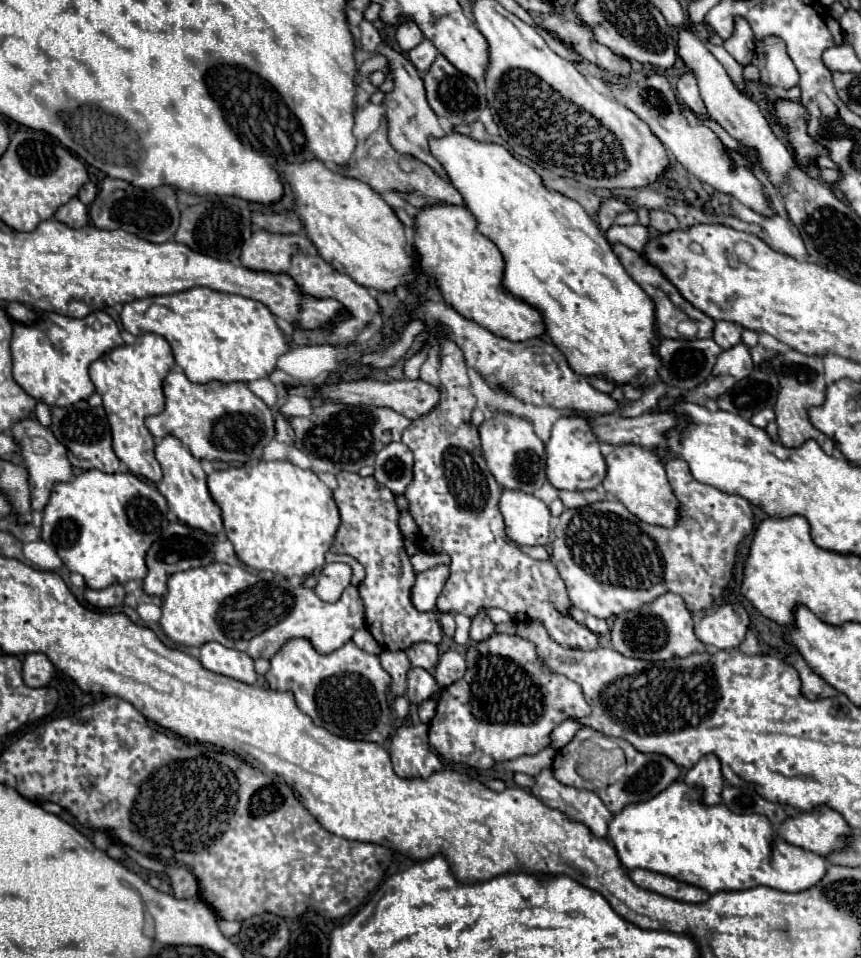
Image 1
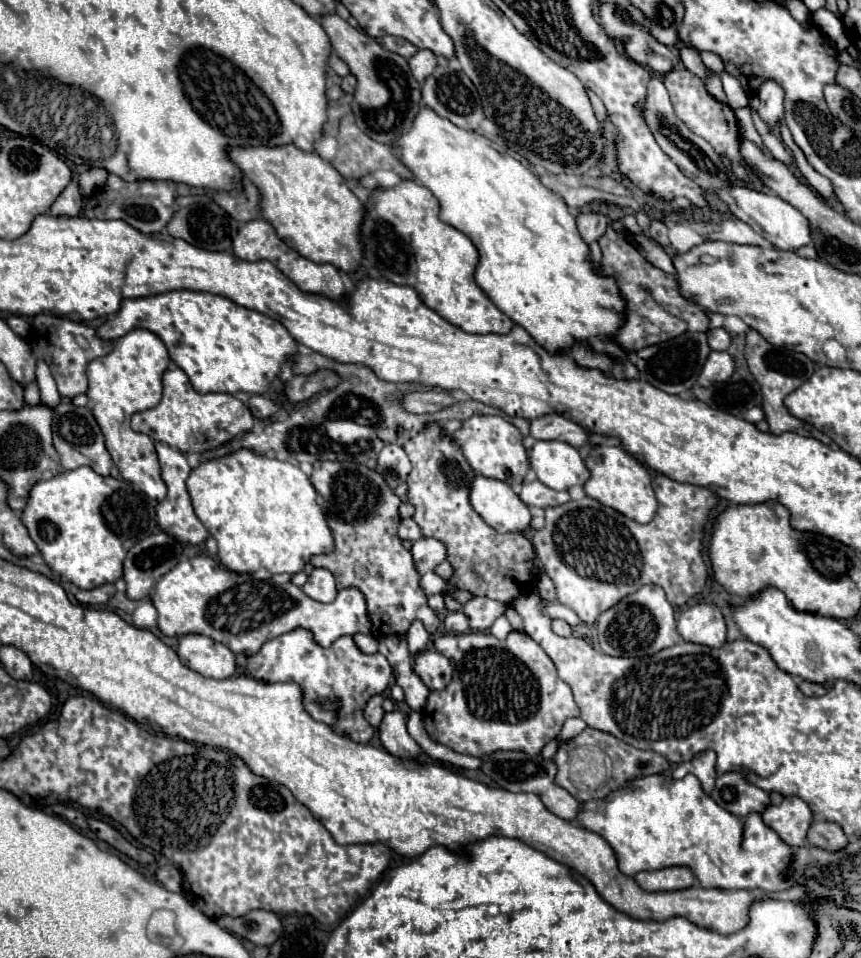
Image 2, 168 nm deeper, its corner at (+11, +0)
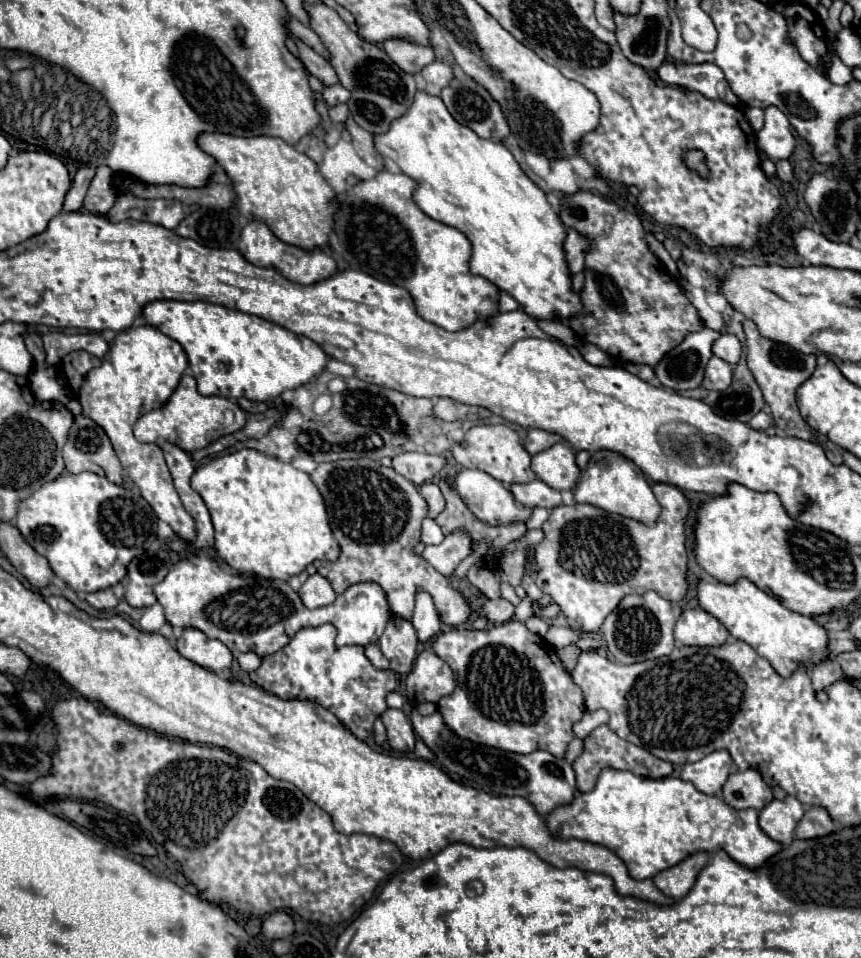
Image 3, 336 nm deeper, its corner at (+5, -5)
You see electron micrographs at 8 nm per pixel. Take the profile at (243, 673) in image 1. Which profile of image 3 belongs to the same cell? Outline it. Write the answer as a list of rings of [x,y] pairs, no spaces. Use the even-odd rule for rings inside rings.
[[[183,628],[183,634],[177,638],[177,650],[187,660],[213,672],[227,670],[233,662],[233,654],[223,642],[207,638],[197,628]]]

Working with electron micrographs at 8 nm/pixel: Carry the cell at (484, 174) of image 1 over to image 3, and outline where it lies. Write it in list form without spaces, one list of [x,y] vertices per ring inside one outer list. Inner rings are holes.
[[[419,90],[415,92],[411,108],[399,116],[399,120],[395,120],[395,124],[391,124],[383,136],[373,136],[373,144],[381,156],[391,158],[403,174],[417,182],[413,200],[427,216],[461,230],[469,238],[471,274],[483,276],[499,290],[509,292],[535,320],[555,320],[555,316],[559,316],[559,320],[567,320],[581,312],[581,300],[579,294],[571,290],[571,276],[563,256],[563,240],[567,230],[559,216],[551,210],[545,192],[527,178],[513,154],[501,142],[477,136],[449,114],[441,98]]]

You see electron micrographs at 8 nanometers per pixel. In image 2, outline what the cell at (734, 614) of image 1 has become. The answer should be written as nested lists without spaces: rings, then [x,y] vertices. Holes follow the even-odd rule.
[[[693,605],[681,611],[677,621],[677,631],[685,641],[707,645],[707,647],[723,647],[727,641],[725,617],[715,605]]]

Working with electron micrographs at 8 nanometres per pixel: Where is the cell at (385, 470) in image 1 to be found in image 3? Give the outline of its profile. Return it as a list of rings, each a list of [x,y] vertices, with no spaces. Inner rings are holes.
[[[403,452],[393,458],[393,468],[417,486],[433,480],[441,472],[443,464],[445,464],[443,456],[417,454],[417,452]]]

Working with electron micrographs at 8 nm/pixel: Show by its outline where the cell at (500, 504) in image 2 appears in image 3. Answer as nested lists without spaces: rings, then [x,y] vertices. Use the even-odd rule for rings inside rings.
[[[459,470],[455,474],[455,490],[461,496],[461,500],[467,504],[467,508],[475,514],[475,518],[479,518],[481,522],[485,522],[489,526],[501,526],[501,524],[509,524],[509,522],[517,522],[517,520],[527,522],[531,518],[531,510],[521,508],[513,500],[513,494],[499,480],[491,478],[483,470]]]

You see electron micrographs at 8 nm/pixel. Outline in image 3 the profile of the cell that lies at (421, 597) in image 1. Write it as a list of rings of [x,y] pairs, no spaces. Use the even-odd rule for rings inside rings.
[[[455,530],[445,536],[443,544],[439,546],[425,546],[423,558],[441,574],[451,576],[453,570],[459,566],[461,560],[465,560],[471,554],[471,536],[469,532]]]

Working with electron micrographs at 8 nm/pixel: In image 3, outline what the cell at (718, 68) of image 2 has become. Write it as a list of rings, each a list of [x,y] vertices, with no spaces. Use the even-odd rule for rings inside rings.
[[[665,62],[665,64],[661,64],[657,74],[669,86],[695,90],[709,100],[721,100],[735,108],[743,108],[741,100],[731,92],[723,72],[715,64]]]

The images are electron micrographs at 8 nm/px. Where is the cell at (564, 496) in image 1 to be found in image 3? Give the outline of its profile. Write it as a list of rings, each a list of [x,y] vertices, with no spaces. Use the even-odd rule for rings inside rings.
[[[533,480],[533,482],[525,482],[525,484],[509,484],[507,486],[515,498],[515,502],[527,506],[527,508],[535,508],[535,506],[543,506],[547,510],[559,506],[561,500],[561,492],[547,486],[543,480]]]

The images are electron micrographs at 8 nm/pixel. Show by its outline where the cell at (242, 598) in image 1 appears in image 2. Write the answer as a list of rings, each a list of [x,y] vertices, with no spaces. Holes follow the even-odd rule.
[[[193,557],[177,563],[157,581],[151,601],[159,613],[157,625],[163,635],[205,635],[217,643],[225,643],[233,653],[247,657],[255,655],[265,641],[297,627],[311,631],[315,643],[321,647],[331,647],[343,635],[369,633],[371,629],[363,593],[355,587],[339,591],[337,599],[325,605],[307,597],[291,581],[277,583],[273,577],[261,579],[251,573],[235,573],[211,557]]]

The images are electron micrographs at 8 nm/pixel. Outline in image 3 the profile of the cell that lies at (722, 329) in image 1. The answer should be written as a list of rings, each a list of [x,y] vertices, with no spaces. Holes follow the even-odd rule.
[[[723,334],[719,340],[715,340],[713,354],[727,364],[737,364],[741,358],[741,342],[733,334]]]

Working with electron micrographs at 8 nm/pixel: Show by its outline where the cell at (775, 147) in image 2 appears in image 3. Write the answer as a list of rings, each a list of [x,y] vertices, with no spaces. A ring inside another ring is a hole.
[[[747,108],[745,116],[755,132],[762,129],[764,125],[764,111],[761,108]]]

